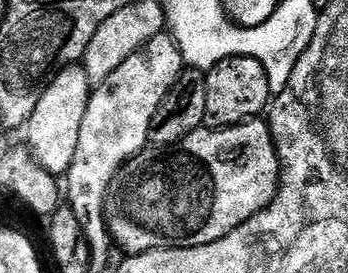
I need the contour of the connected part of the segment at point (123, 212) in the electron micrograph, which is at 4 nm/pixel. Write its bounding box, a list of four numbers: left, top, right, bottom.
[103,118,279,256]

